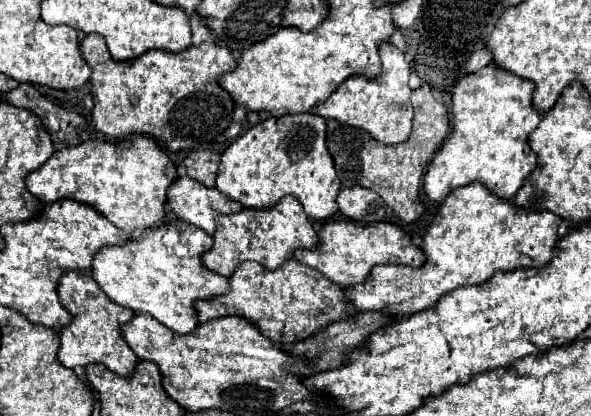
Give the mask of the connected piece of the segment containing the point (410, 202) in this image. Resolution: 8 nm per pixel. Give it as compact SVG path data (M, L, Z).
M428 85L412 91L410 101L414 107L412 133L406 141L398 145L378 143L362 129L340 125L334 119L326 119L326 147L334 159L334 167L342 185L362 185L376 191L384 199L384 203L406 223L412 223L424 213L424 205L418 199L422 177L426 167L430 165L430 159L446 139L450 129L446 107L432 97Z

